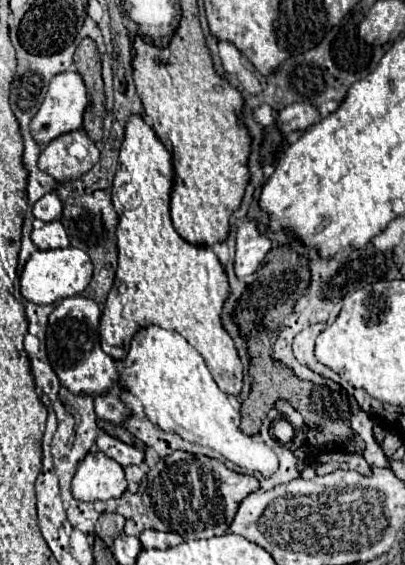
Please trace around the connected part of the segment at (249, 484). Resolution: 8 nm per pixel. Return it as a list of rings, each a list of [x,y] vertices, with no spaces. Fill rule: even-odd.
[[[173,452],[171,456],[163,458],[155,468],[147,472],[147,476],[141,482],[141,490],[137,494],[125,492],[119,500],[109,500],[107,502],[107,512],[119,512],[125,518],[125,534],[139,536],[143,530],[153,528],[161,532],[177,532],[181,538],[211,538],[211,536],[221,536],[229,530],[229,524],[241,504],[241,500],[255,492],[259,488],[257,480],[241,480],[239,472],[229,470],[223,462],[211,460],[209,466],[201,464],[201,470],[197,466],[197,456],[187,454],[187,452]]]

